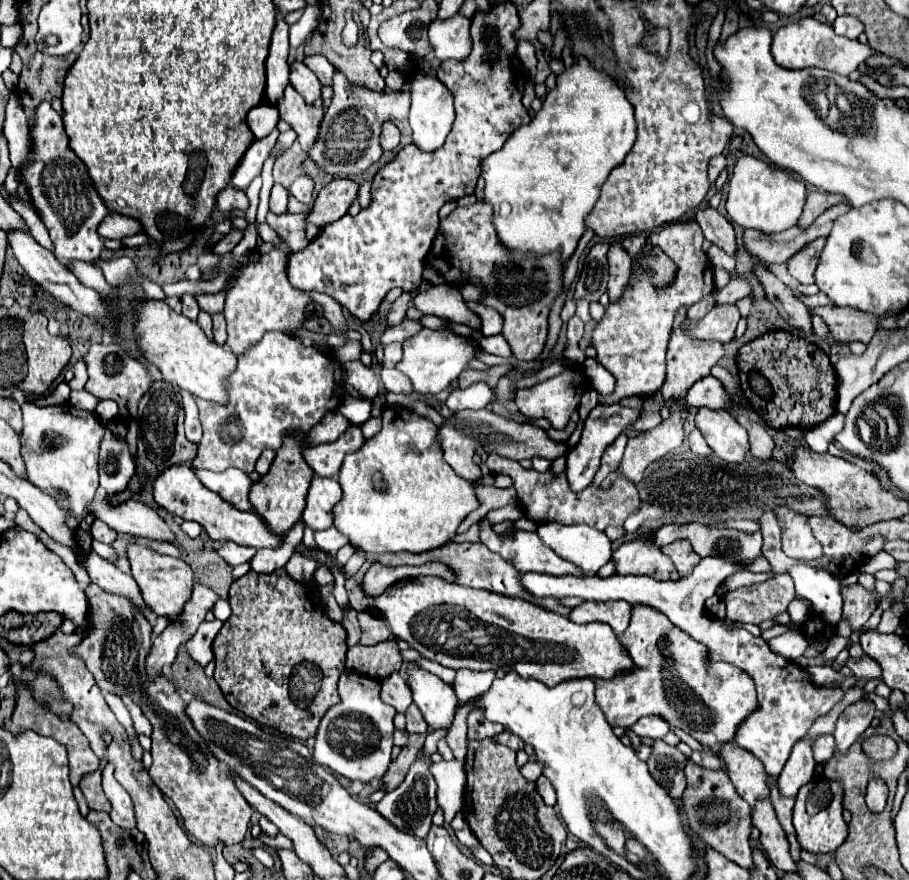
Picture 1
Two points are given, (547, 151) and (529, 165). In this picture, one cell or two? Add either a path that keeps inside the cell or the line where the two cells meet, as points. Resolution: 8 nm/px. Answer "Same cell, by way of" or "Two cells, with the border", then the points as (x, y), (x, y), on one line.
Same cell, by way of (537, 155)

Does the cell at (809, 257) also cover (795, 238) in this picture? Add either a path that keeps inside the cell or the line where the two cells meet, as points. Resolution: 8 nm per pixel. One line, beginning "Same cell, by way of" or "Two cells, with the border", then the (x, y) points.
Two cells, with the border (786, 263), (789, 262), (799, 251), (802, 251), (809, 243), (815, 242), (815, 239), (818, 239), (819, 237), (826, 238)

